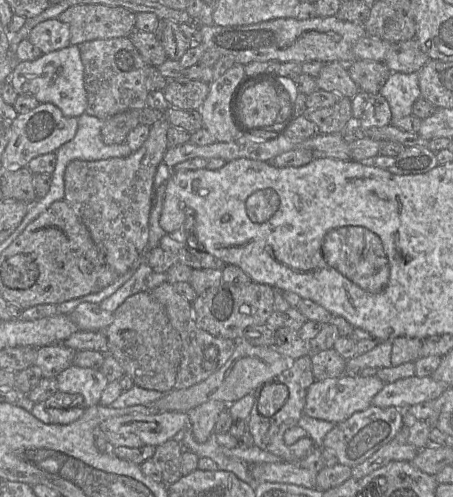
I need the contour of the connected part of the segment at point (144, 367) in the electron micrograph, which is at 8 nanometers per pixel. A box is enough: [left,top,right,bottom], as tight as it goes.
[105,290,182,393]

